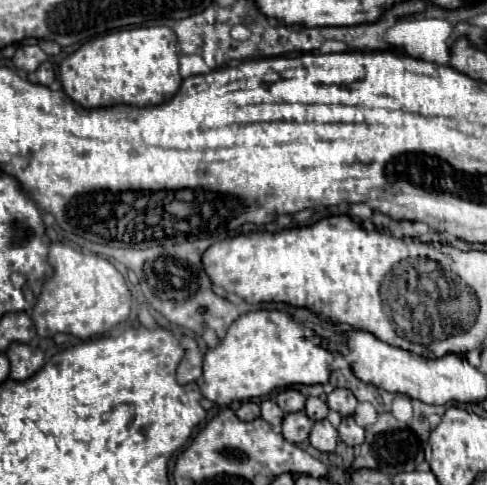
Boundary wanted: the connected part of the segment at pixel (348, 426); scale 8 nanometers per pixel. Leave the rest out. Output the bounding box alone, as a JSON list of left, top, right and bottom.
[337,415,365,447]

